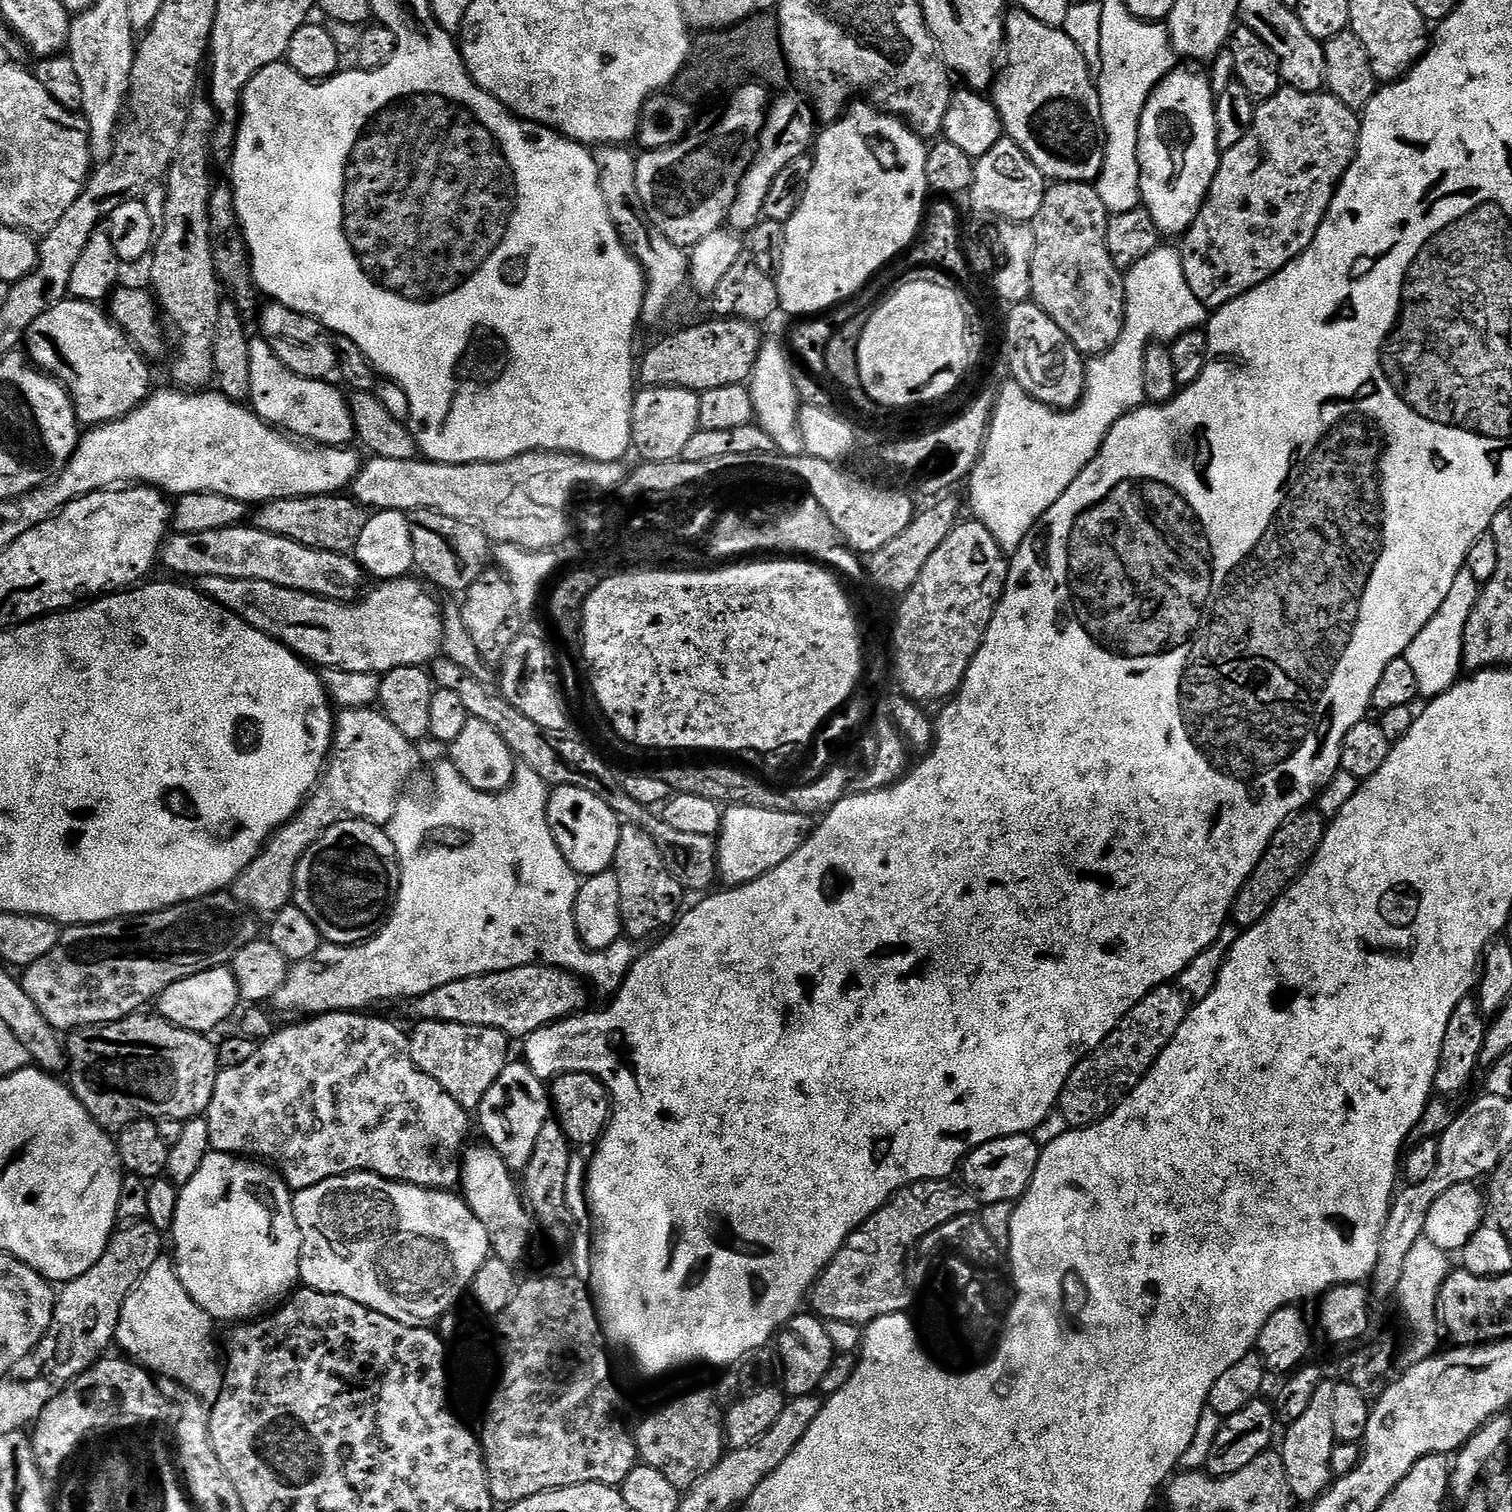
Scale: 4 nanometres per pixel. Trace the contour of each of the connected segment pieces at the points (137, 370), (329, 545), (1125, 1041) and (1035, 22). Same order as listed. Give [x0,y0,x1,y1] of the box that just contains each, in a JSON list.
[[26,298,154,426],[255,495,369,553],[1058,987,1189,1128],[990,10,1107,182]]

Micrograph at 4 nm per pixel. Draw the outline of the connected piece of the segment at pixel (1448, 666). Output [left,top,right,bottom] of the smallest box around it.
[1406,566,1481,697]

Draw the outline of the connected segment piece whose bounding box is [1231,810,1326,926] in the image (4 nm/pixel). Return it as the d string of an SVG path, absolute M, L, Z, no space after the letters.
M1305 810L1290 817L1285 824L1280 825L1280 829L1274 834L1272 845L1266 850L1266 854L1258 862L1258 866L1250 874L1248 881L1240 888L1240 893L1236 896L1236 903L1232 905L1231 919L1240 926L1251 926L1258 923L1275 906L1277 897L1268 896L1268 892L1280 894L1285 891L1293 882L1299 880L1305 868L1311 864L1316 857L1317 850L1322 846L1326 831L1326 817L1319 810Z

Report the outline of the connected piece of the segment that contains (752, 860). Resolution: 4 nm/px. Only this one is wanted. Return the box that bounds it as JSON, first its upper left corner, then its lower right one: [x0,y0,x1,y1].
[718,804,814,886]

